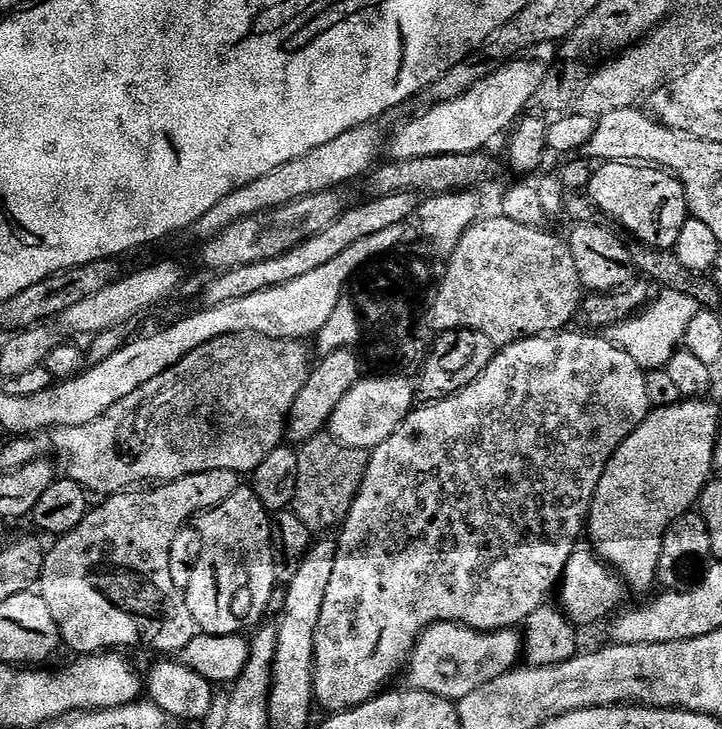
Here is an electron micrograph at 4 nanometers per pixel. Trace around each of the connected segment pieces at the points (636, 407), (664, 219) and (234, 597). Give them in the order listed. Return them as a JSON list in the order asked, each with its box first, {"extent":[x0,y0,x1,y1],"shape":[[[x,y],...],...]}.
[{"extent":[312,331,653,713],"shape":[[[572,331],[531,336],[528,340],[503,345],[490,366],[486,366],[470,386],[444,400],[413,407],[398,430],[394,430],[386,442],[371,449],[362,486],[343,522],[344,533],[338,536],[334,574],[330,574],[330,586],[326,589],[326,598],[322,598],[322,614],[314,634],[316,668],[312,672],[312,691],[315,703],[319,707],[321,704],[325,713],[348,712],[385,691],[399,672],[401,675],[416,640],[431,624],[465,624],[479,632],[516,628],[549,599],[548,591],[559,585],[566,562],[578,547],[579,540],[576,539],[585,535],[592,499],[610,458],[653,411],[650,394],[646,394],[646,371],[630,358],[626,350],[612,344],[603,335],[587,336],[584,332]]]},{"extent":[586,162,690,249],"shape":[[[604,162],[592,173],[586,193],[605,217],[613,216],[635,239],[650,248],[675,249],[682,226],[690,219],[688,199],[684,187],[671,172],[655,166],[641,166],[636,162]]]},{"extent":[186,486,278,636],"shape":[[[242,486],[238,490],[234,490],[234,494],[230,494],[230,498],[226,498],[226,502],[222,502],[218,506],[208,509],[207,512],[199,513],[195,517],[196,532],[200,535],[200,557],[196,560],[196,565],[192,568],[190,576],[190,584],[186,586],[186,599],[190,606],[190,614],[194,614],[194,622],[197,629],[206,636],[239,636],[247,633],[249,630],[255,629],[257,625],[265,619],[264,611],[269,611],[272,603],[272,594],[277,591],[278,585],[274,578],[274,558],[270,558],[270,522],[272,517],[268,509],[262,506],[262,502],[258,498],[255,488],[251,486]]]}]

